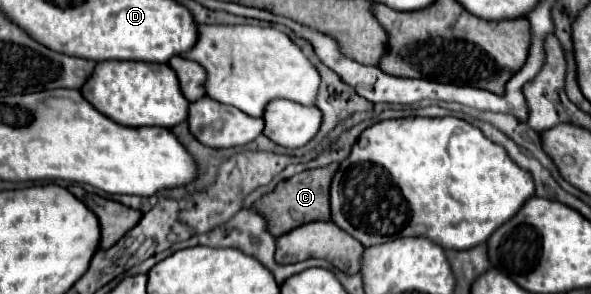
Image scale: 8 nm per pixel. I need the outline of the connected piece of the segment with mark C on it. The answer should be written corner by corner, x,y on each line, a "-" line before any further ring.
338,163
326,165
322,169
302,171
302,173
294,175
292,179
280,181
272,193
260,197
252,207
260,215
264,215
264,219
268,221
270,233
276,237
280,237
304,223
328,221
330,219
330,181
336,171
338,171

